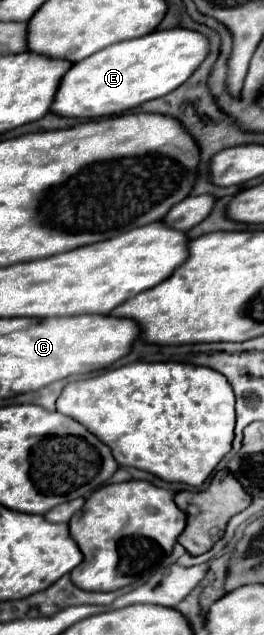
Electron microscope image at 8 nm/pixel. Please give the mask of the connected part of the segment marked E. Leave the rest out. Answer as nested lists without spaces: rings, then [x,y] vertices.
[[[156,30],[142,38],[108,46],[70,66],[62,76],[50,110],[68,118],[104,118],[128,112],[148,100],[166,96],[184,84],[208,56],[208,38],[194,30]]]

